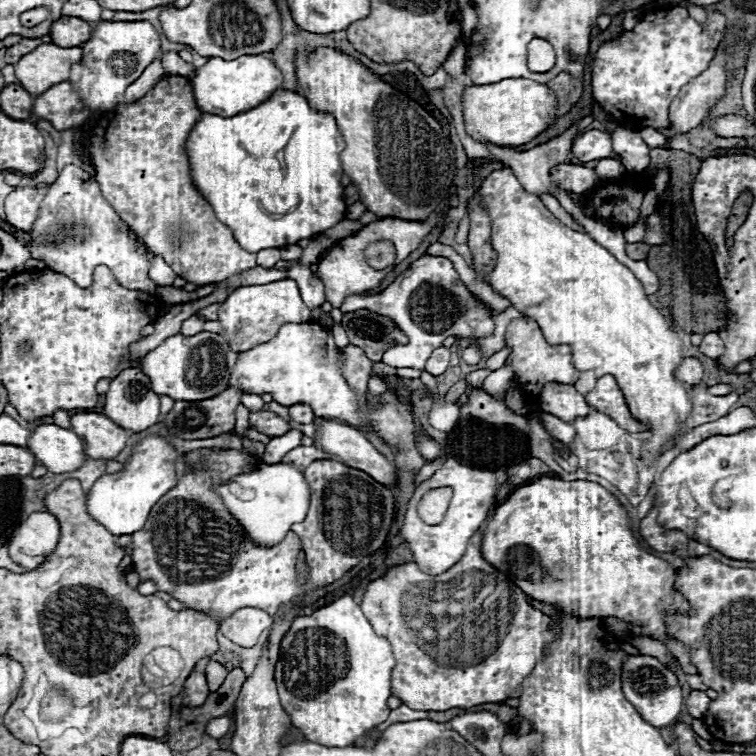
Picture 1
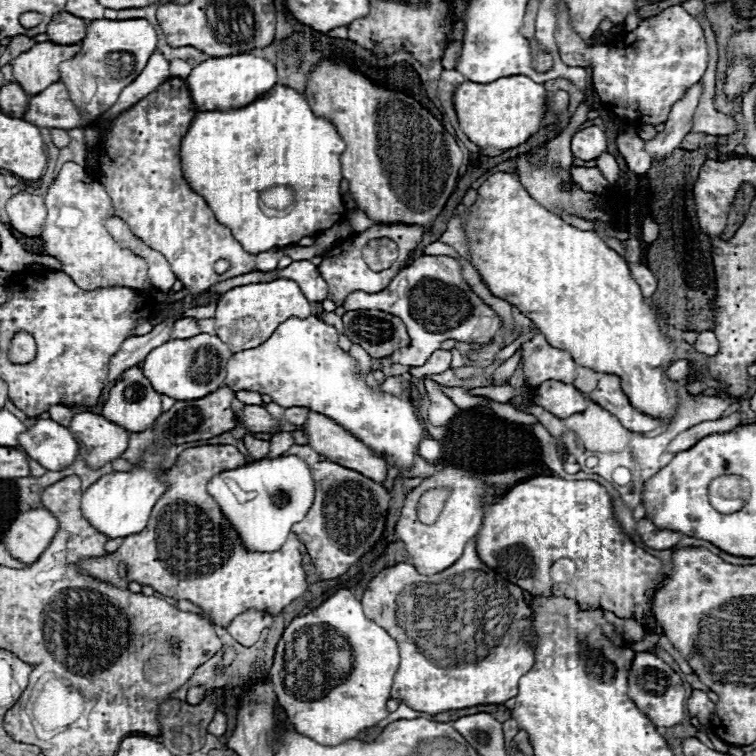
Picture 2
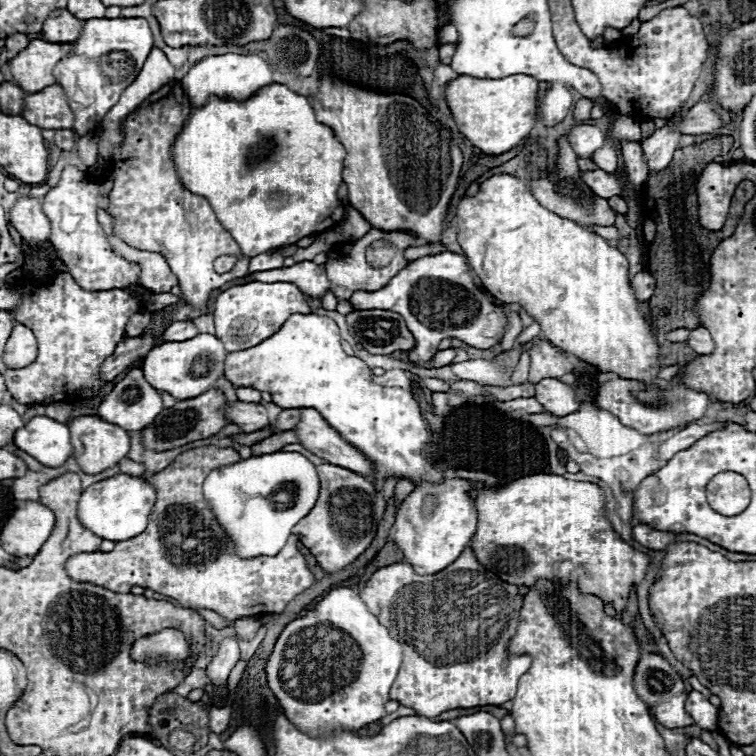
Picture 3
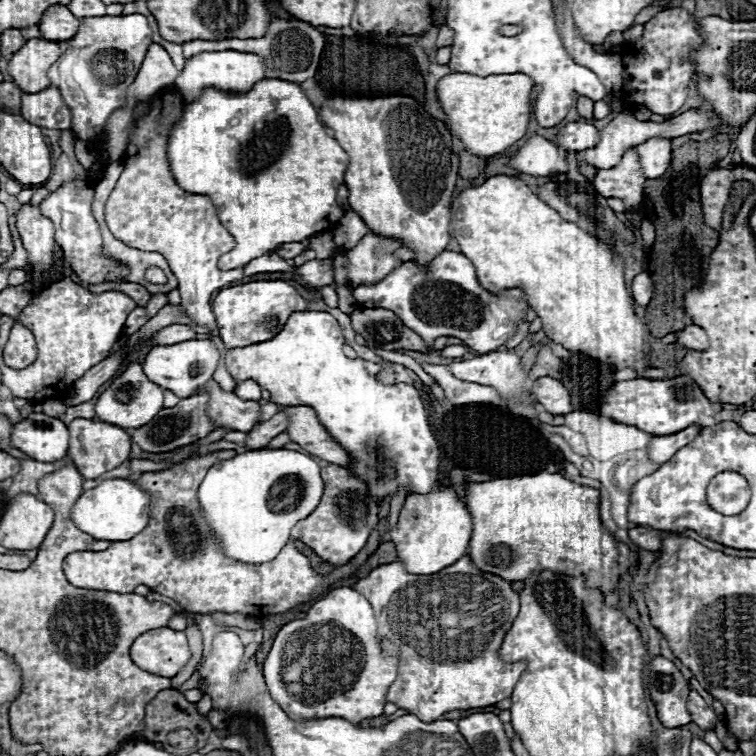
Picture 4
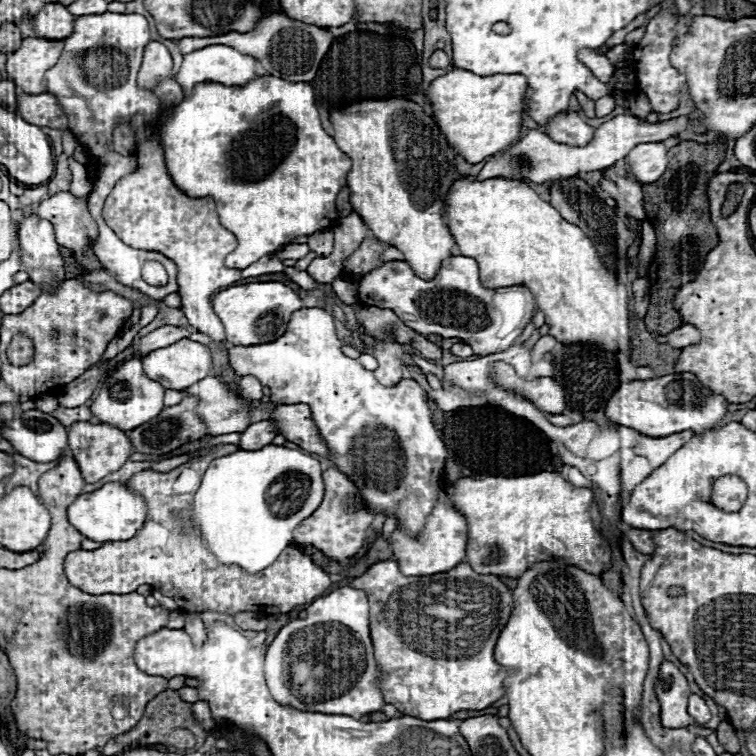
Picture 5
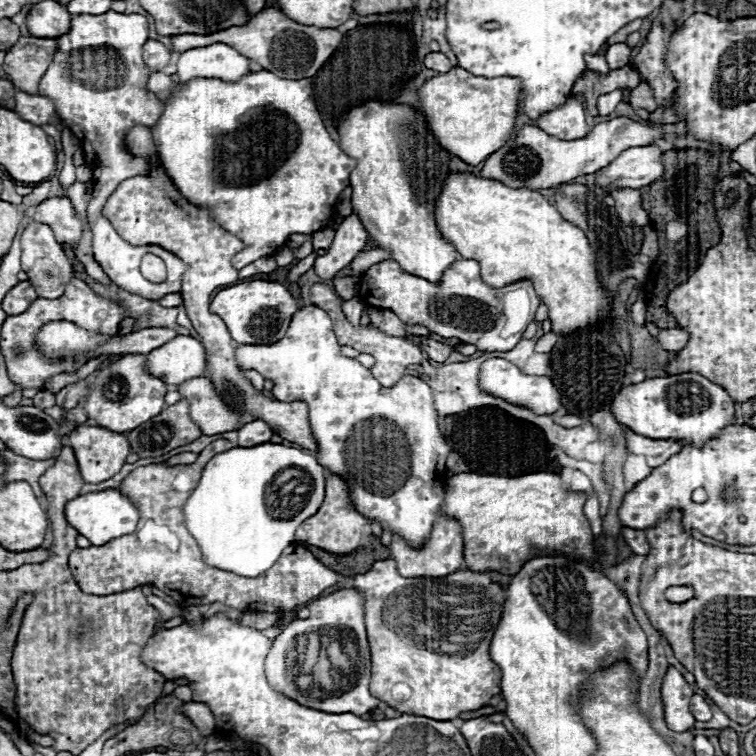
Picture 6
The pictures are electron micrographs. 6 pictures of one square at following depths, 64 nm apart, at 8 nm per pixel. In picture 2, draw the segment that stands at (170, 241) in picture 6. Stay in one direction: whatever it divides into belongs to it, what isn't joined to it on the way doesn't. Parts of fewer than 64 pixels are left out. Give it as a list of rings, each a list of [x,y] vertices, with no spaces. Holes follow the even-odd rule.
[[[168,78],[152,94],[148,94],[146,98],[136,102],[132,108],[118,114],[116,120],[110,124],[110,128],[100,134],[100,142],[98,142],[98,156],[100,156],[100,164],[102,164],[100,184],[112,198],[116,216],[122,218],[130,226],[132,234],[138,236],[146,246],[150,246],[156,252],[162,252],[166,256],[174,274],[178,276],[178,280],[182,280],[184,288],[188,288],[188,292],[192,296],[204,294],[216,282],[224,282],[228,278],[256,270],[256,256],[248,254],[234,240],[230,230],[214,218],[214,212],[208,208],[206,200],[202,196],[198,196],[184,180],[178,150],[180,150],[180,142],[182,142],[184,134],[188,132],[196,114],[198,114],[198,110],[190,98],[186,80]],[[218,260],[230,262],[230,268],[222,274],[218,274],[214,270],[214,264]],[[310,412],[308,416],[308,422],[304,424],[306,426],[306,436],[308,436],[308,444],[322,456],[326,456],[326,460],[330,462],[336,462],[336,464],[342,464],[344,468],[354,468],[356,472],[362,472],[364,476],[370,476],[372,480],[378,480],[378,482],[384,482],[386,480],[386,474],[388,474],[388,464],[384,458],[380,458],[378,454],[374,454],[362,440],[358,440],[352,432],[344,430],[340,424],[332,422],[330,418],[322,416],[322,414],[316,414],[316,412]]]

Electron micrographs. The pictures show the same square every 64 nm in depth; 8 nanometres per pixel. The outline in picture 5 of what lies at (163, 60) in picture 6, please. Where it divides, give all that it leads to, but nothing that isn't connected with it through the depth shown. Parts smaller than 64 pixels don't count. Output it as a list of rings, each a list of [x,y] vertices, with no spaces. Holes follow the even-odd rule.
[[[150,42],[144,50],[144,62],[138,72],[138,86],[142,90],[154,90],[154,86],[162,78],[174,78],[172,76],[172,58],[164,44]]]

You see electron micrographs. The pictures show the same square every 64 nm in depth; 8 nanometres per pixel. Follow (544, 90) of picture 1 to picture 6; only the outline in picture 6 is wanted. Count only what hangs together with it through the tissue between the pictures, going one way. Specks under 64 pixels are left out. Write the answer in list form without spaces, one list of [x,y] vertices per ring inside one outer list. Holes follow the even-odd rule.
[[[456,66],[450,72],[424,82],[418,94],[422,102],[420,112],[426,116],[430,130],[438,136],[442,148],[456,154],[466,164],[476,166],[514,136],[520,92],[520,78],[484,78]]]

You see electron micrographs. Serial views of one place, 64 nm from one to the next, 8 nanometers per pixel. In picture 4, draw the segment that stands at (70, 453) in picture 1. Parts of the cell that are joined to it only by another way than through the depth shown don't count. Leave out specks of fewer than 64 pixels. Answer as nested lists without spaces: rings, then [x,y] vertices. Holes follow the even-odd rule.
[[[32,412],[12,428],[12,444],[36,462],[56,462],[68,454],[68,428],[58,418]]]

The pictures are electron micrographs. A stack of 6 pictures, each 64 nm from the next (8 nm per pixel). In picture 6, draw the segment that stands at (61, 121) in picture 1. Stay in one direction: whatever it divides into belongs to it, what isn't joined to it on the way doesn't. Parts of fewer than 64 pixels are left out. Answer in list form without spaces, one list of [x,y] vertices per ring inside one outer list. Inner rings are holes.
[[[16,92],[16,114],[20,114],[22,120],[44,126],[52,124],[52,118],[56,116],[54,104],[46,96],[32,96],[26,92]]]

